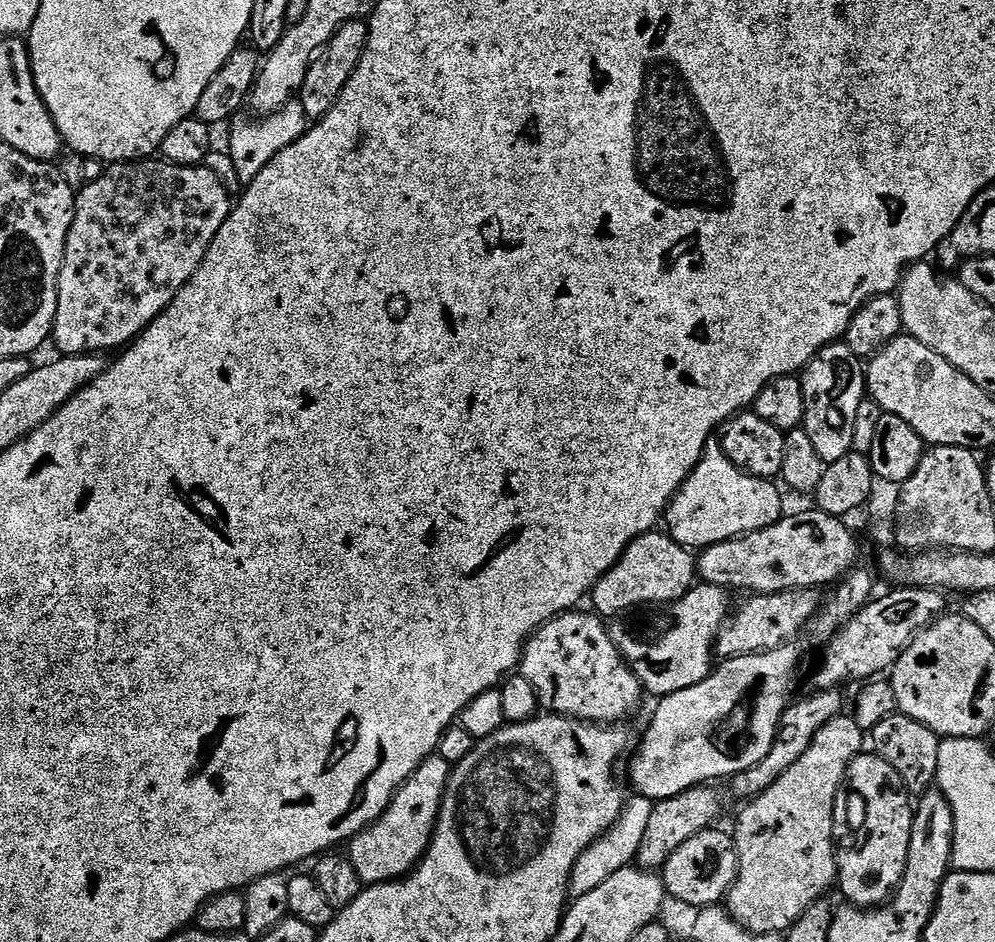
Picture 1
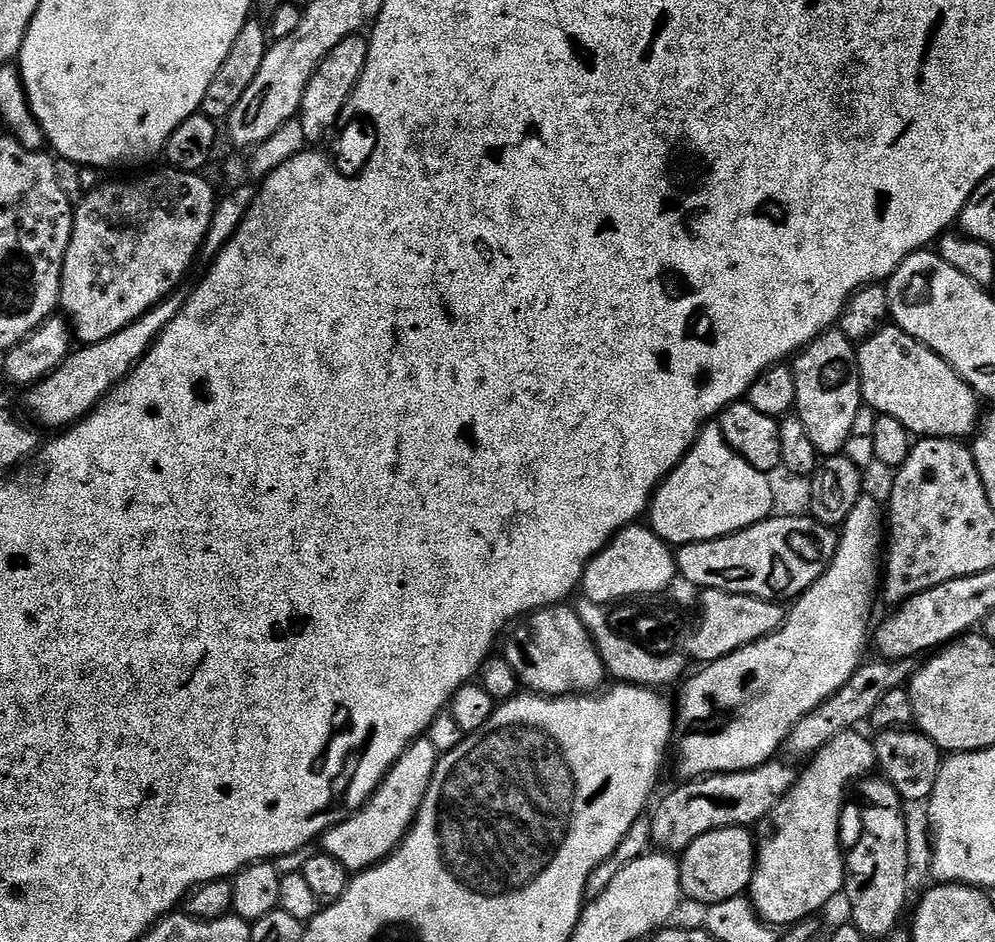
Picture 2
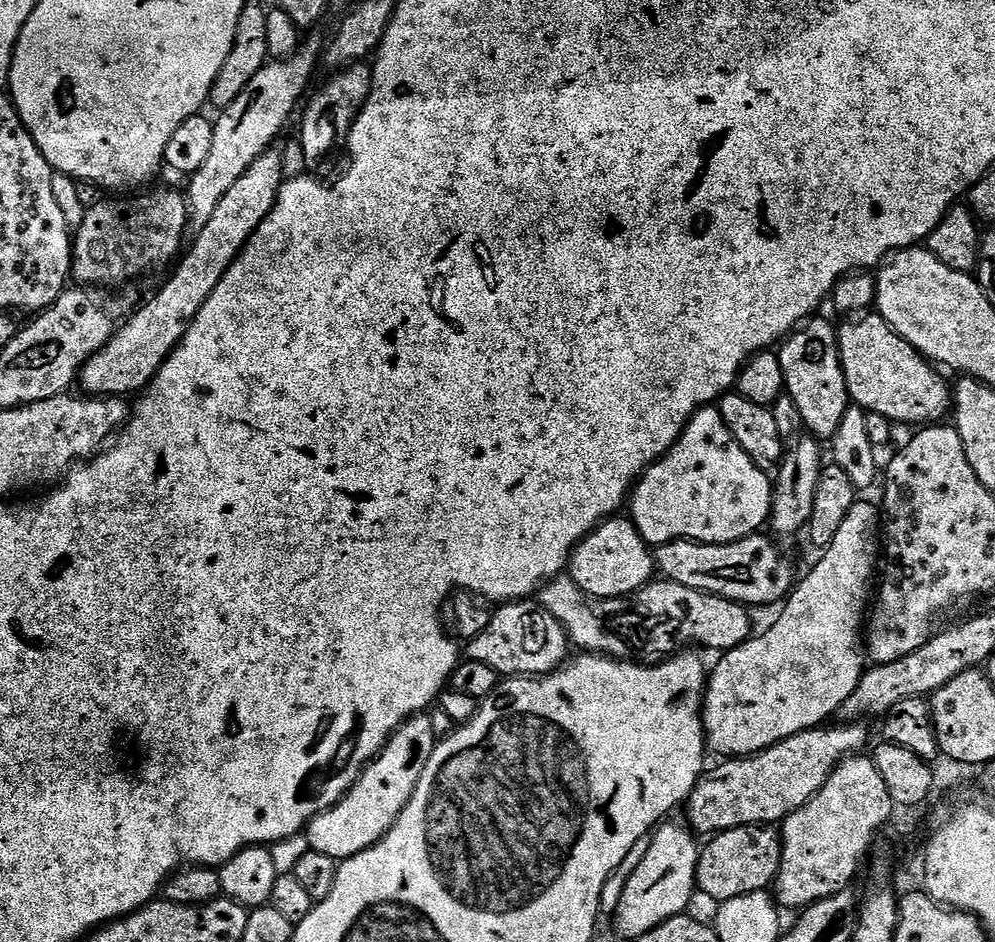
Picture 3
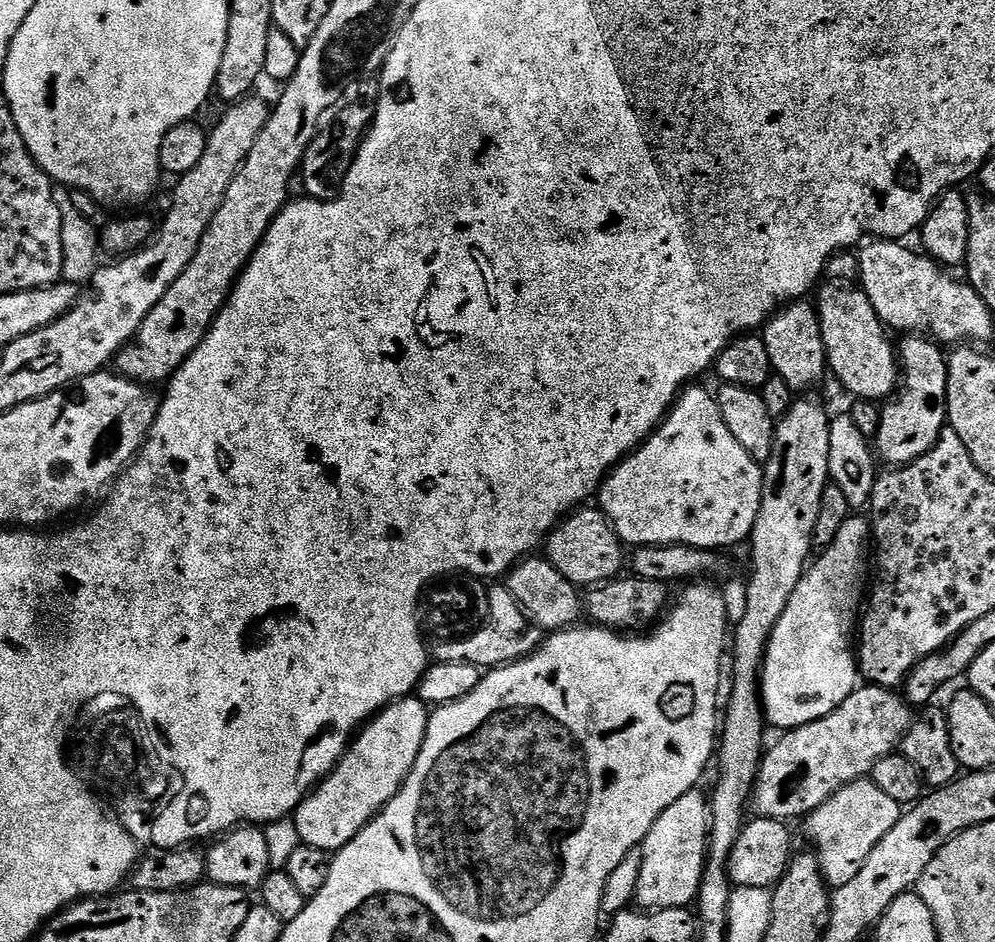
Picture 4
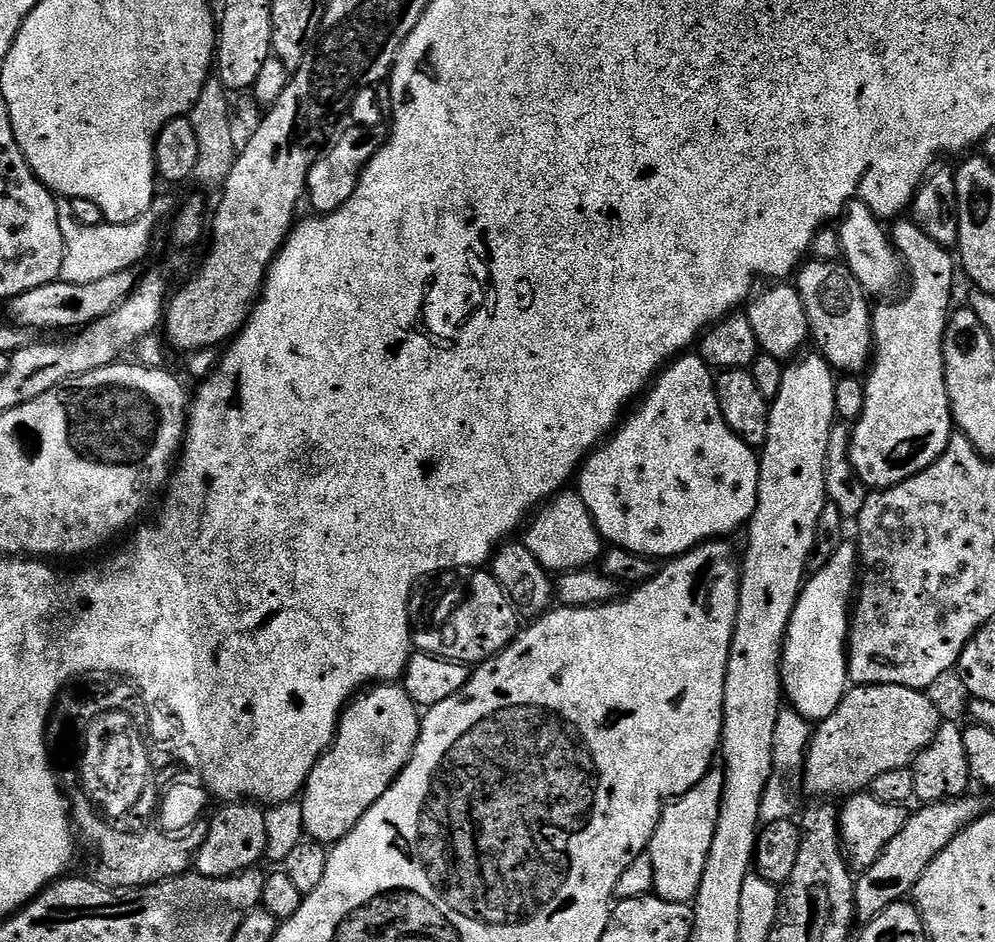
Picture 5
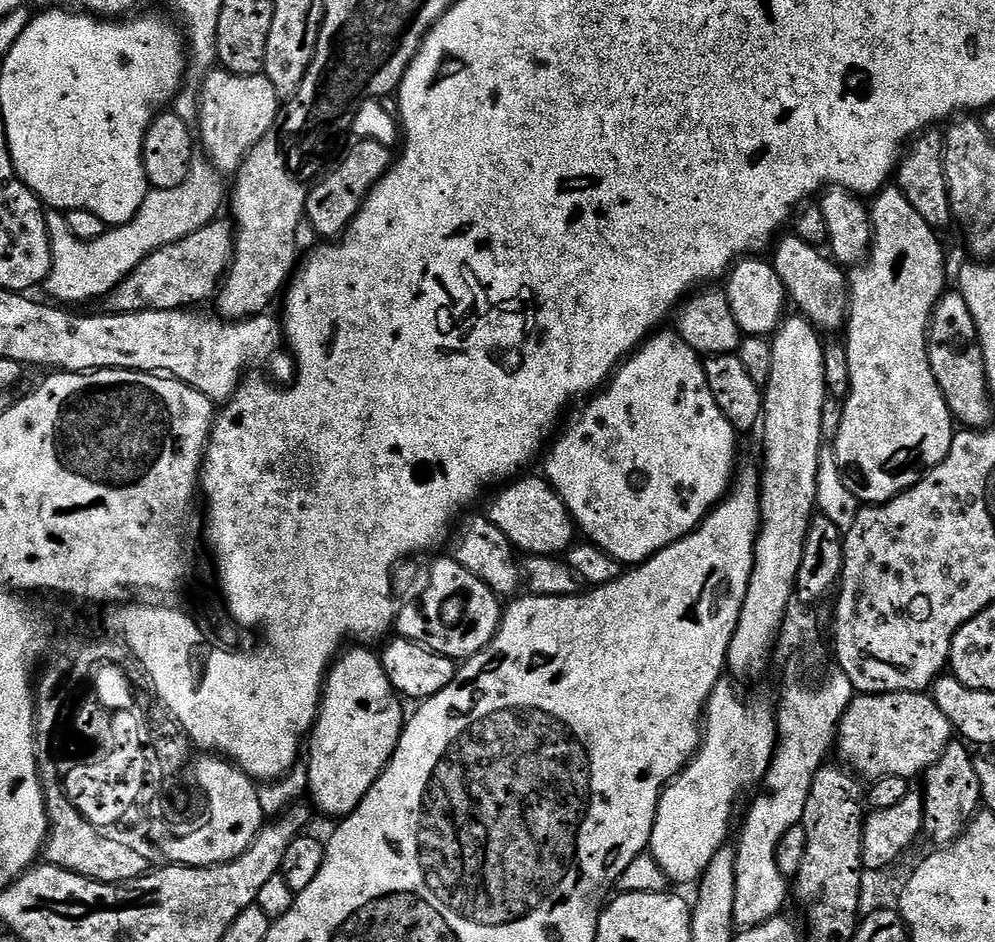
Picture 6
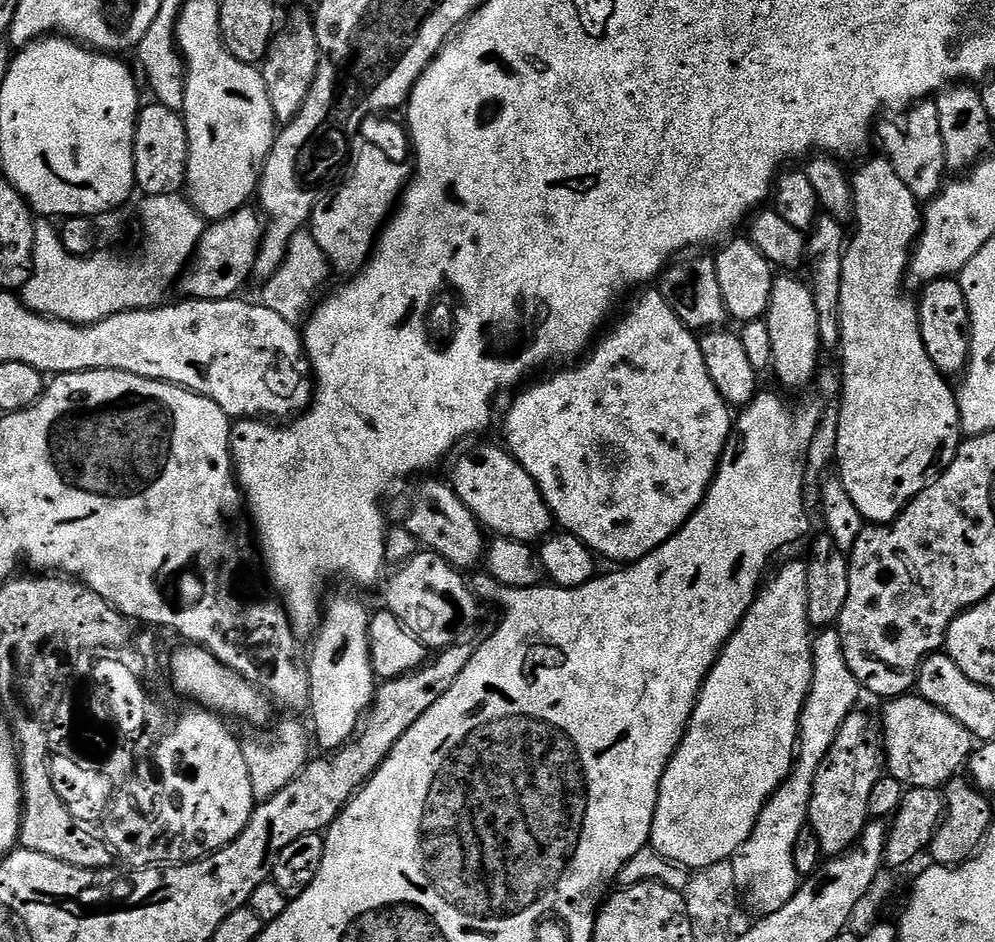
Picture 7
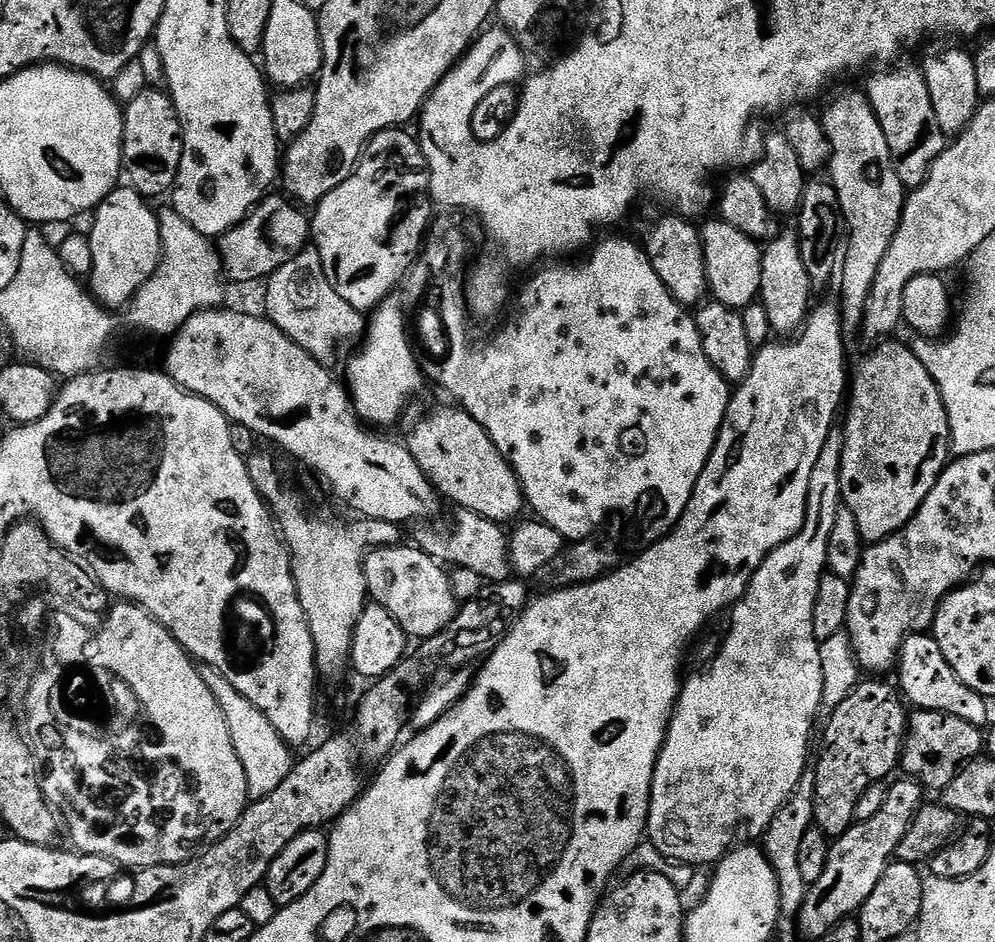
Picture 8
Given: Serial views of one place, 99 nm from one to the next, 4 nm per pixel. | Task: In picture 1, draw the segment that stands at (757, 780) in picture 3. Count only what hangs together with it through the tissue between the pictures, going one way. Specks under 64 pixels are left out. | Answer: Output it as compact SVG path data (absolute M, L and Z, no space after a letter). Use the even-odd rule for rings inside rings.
M716 786L691 788L674 798L657 800L653 803L650 823L646 825L646 835L642 838L642 846L638 846L635 863L644 870L663 869L665 862L686 842L694 838L694 834L705 832L717 823L720 811L724 808L724 800Z

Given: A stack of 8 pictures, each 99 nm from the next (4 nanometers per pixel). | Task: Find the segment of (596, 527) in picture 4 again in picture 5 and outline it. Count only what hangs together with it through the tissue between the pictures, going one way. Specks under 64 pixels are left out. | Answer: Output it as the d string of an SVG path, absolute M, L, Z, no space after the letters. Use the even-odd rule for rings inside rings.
M576 490L558 492L547 501L523 529L522 542L549 574L593 567L606 551L606 541L596 529L590 510L586 510L580 493Z

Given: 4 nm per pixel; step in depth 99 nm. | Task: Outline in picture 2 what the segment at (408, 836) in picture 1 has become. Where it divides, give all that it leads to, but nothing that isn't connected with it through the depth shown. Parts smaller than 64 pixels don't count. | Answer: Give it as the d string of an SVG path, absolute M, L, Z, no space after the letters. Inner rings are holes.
M426 738L415 740L404 751L398 763L384 776L384 781L376 787L376 793L365 802L364 807L359 808L348 820L342 821L338 826L334 826L330 831L324 833L322 837L323 851L327 852L329 856L338 858L338 862L342 862L342 866L346 866L349 873L352 874L365 872L366 869L373 868L375 864L381 864L408 837L408 831L412 829L412 824L420 812L426 792L430 790L430 784L441 755L441 752L434 750L434 742L430 742Z

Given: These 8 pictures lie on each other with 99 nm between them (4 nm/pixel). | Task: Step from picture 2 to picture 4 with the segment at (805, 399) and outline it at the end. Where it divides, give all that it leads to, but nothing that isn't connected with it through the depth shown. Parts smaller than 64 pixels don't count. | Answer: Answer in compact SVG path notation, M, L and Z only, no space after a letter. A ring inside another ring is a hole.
M803 299L781 307L762 328L766 350L770 350L773 373L784 379L794 390L814 387L823 378L824 372L826 376L829 371L820 313L808 303L807 299Z

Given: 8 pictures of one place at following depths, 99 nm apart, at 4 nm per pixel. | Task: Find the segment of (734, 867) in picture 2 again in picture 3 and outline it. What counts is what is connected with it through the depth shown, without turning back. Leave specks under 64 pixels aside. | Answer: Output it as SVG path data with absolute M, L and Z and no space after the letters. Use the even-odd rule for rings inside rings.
M748 824L745 828L731 828L715 833L705 844L708 845L700 848L696 886L715 902L742 898L742 894L763 892L775 885L782 862L782 836L773 825Z

